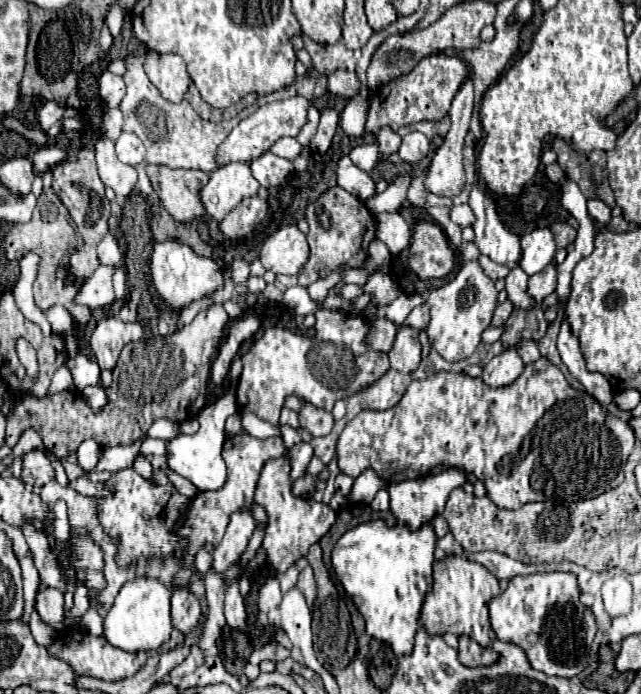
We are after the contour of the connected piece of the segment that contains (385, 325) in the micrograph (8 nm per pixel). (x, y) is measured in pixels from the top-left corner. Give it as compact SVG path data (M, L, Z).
M371 317L371 333L369 333L367 343L369 343L375 351L389 351L391 345L393 345L393 341L395 341L397 329L399 329L399 327L397 327L393 321Z

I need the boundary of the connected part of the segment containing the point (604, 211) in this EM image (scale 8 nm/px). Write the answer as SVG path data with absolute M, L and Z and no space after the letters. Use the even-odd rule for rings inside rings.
M587 199L589 217L597 223L609 223L611 221L611 209L601 199Z

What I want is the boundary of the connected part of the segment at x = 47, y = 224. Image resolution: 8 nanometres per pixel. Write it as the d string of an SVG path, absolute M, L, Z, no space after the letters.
M52 188L44 190L37 199L35 213L33 213L31 221L27 223L17 223L11 227L9 235L5 237L5 251L7 251L7 259L21 259L25 251L35 251L41 255L41 267L39 267L39 275L35 281L35 303L41 311L49 309L51 305L63 305L67 307L67 311L73 315L73 319L81 325L85 325L91 317L87 307L79 307L73 303L73 297L77 293L79 281L77 277L73 277L73 281L67 281L67 269L69 269L69 255L78 247L83 245L83 239L80 233L75 235L75 223L69 217L69 211L65 209L65 205L59 201L59 197L55 197L55 191Z

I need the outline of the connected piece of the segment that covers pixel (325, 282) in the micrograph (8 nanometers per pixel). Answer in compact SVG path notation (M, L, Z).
M337 269L337 271L333 271L329 277L311 283L311 285L307 287L309 297L311 297L313 301L321 301L321 299L323 299L339 281L341 281L341 275L343 275L343 269Z

